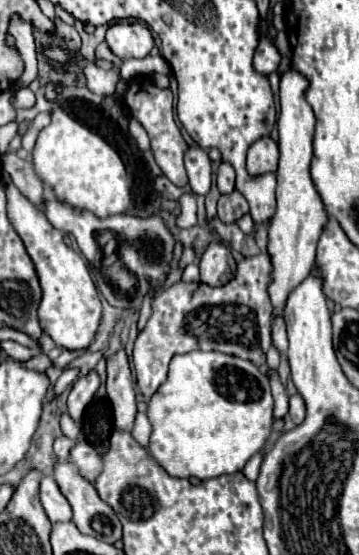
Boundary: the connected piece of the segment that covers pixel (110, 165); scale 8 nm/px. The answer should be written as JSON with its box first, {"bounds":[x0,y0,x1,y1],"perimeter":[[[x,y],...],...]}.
{"bounds":[32,107,132,219],"perimeter":[[[60,107],[52,109],[52,121],[38,133],[32,149],[32,161],[38,177],[48,185],[56,199],[76,209],[84,209],[104,219],[126,213],[132,197],[128,173],[116,148],[98,133],[74,121]]]}

